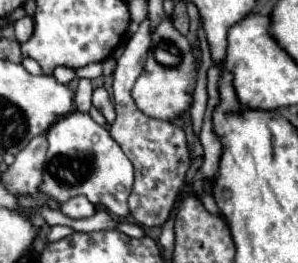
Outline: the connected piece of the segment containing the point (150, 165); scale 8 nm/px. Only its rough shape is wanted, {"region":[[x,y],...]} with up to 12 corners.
{"region":[[145,18],[113,72],[109,132],[135,168],[129,210],[163,226],[191,166],[185,132],[131,98],[151,46]]}

